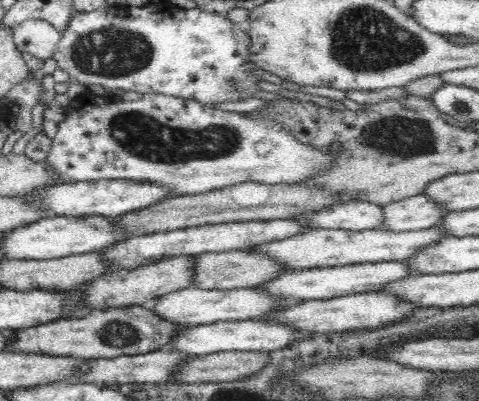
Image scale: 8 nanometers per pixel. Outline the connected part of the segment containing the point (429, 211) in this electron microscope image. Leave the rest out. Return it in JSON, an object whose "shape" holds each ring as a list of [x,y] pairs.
{"shape":[[[417,194],[385,204],[382,211],[384,224],[380,229],[402,232],[432,228],[440,224],[440,220],[450,210],[442,209],[428,195]]]}

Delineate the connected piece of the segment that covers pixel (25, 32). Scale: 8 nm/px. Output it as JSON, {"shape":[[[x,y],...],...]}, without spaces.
{"shape":[[[30,19],[12,28],[14,44],[18,50],[36,58],[53,56],[63,33],[46,20]]]}

